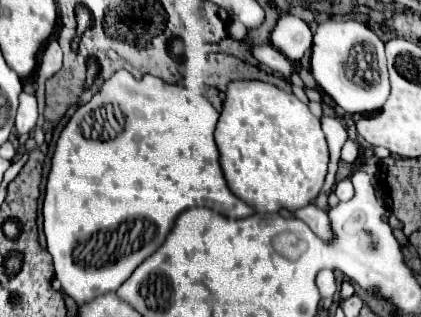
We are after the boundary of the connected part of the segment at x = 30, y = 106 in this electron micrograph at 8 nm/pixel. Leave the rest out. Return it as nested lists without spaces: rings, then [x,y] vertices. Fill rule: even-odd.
[[[22,91],[19,95],[18,115],[16,115],[16,129],[20,135],[28,135],[38,119],[38,103],[34,93]]]

